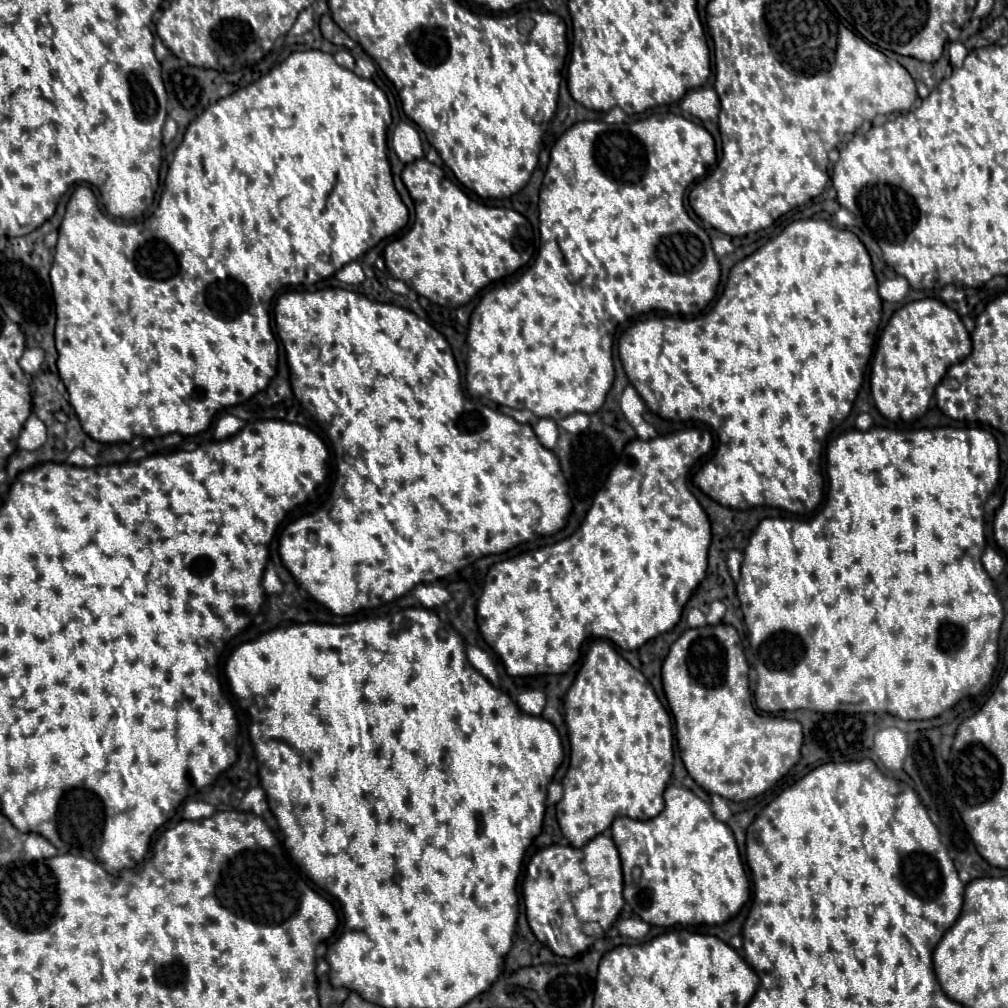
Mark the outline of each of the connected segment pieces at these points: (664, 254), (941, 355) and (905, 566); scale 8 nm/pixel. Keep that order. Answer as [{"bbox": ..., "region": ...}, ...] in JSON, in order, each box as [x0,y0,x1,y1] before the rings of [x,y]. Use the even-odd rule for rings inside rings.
[{"bbox":[466,113,720,421],"region":[[[656,113],[646,119],[622,125],[608,125],[604,121],[580,121],[572,125],[552,147],[550,163],[540,189],[540,236],[541,244],[534,265],[524,271],[514,283],[496,285],[484,293],[478,307],[470,317],[468,331],[468,369],[466,369],[466,389],[472,397],[488,397],[498,405],[510,409],[530,409],[536,417],[552,417],[562,421],[572,413],[596,413],[606,399],[614,383],[614,365],[612,365],[612,339],[618,325],[626,323],[636,315],[650,311],[666,311],[672,315],[698,315],[716,295],[716,285],[720,281],[720,265],[712,251],[710,237],[700,229],[684,209],[684,196],[696,179],[706,177],[716,167],[716,145],[712,135],[680,115],[674,113]]]},{"bbox":[870,299,972,423],"region":[[[940,299],[912,301],[900,307],[884,327],[872,365],[870,387],[878,411],[894,423],[914,423],[928,411],[936,385],[954,363],[972,351],[970,335],[956,315]]]},{"bbox":[736,427,1004,721],"region":[[[872,427],[868,431],[852,431],[846,435],[840,435],[838,439],[830,441],[828,449],[826,449],[826,471],[828,471],[828,497],[826,497],[826,505],[818,511],[818,515],[810,521],[796,521],[796,519],[764,519],[756,533],[750,537],[750,543],[744,551],[744,563],[742,563],[742,577],[736,583],[736,591],[738,591],[738,599],[740,599],[740,609],[744,613],[744,623],[748,627],[748,639],[750,639],[750,651],[752,651],[752,665],[758,671],[758,687],[754,693],[756,699],[756,707],[764,713],[778,713],[778,711],[796,711],[796,709],[808,709],[808,711],[816,711],[816,713],[838,713],[855,715],[864,713],[876,713],[876,711],[886,711],[894,717],[900,717],[904,721],[926,721],[926,719],[934,719],[940,713],[952,709],[956,703],[968,699],[968,697],[976,697],[980,695],[988,683],[992,681],[994,669],[998,665],[998,635],[1000,635],[1000,625],[1004,619],[1004,609],[1002,603],[994,591],[994,583],[988,577],[984,565],[982,565],[982,553],[986,549],[986,541],[984,541],[984,503],[988,501],[990,493],[994,491],[996,483],[998,483],[998,475],[1000,475],[1000,459],[998,459],[998,445],[992,433],[988,433],[986,429],[980,427],[938,427],[938,429],[924,429],[924,431],[894,431],[894,429],[880,429],[880,427]]]}]

